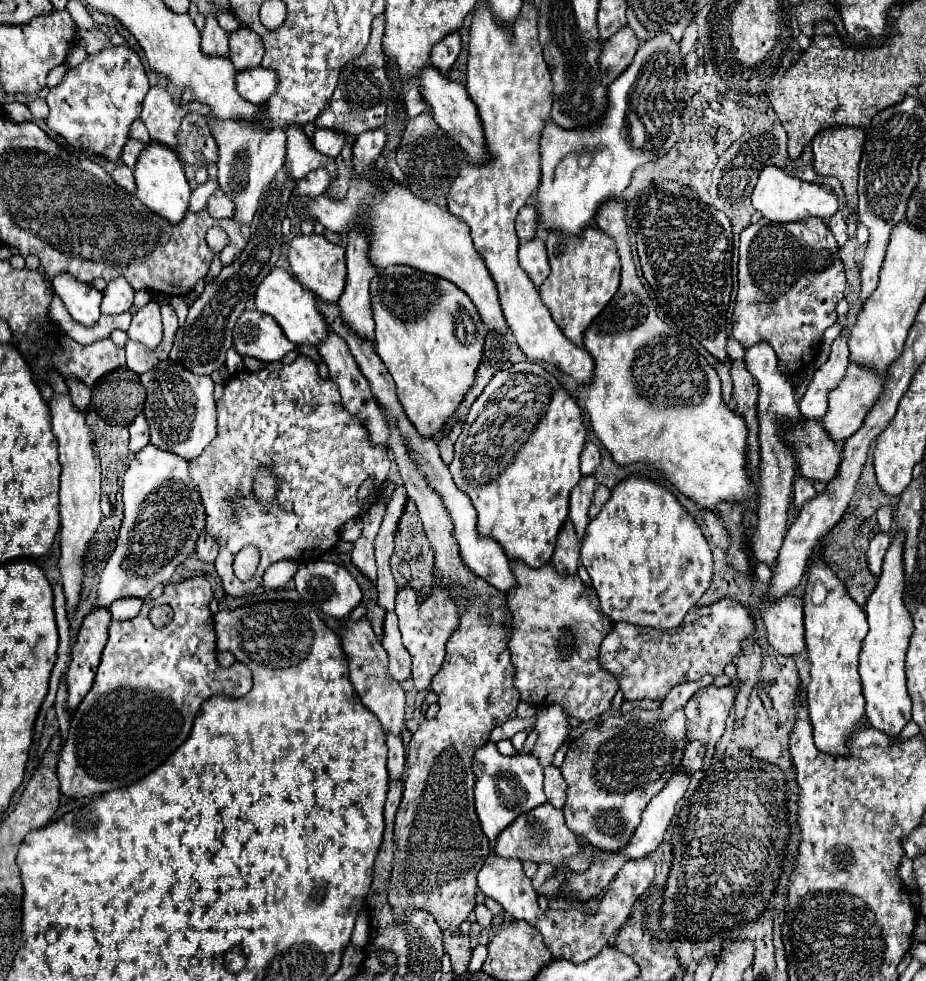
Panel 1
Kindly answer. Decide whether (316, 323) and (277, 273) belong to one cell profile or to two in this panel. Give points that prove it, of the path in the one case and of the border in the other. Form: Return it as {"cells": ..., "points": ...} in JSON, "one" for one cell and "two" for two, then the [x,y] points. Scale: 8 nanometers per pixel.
{"cells":"one","points":[[312,313],[294,307]]}

